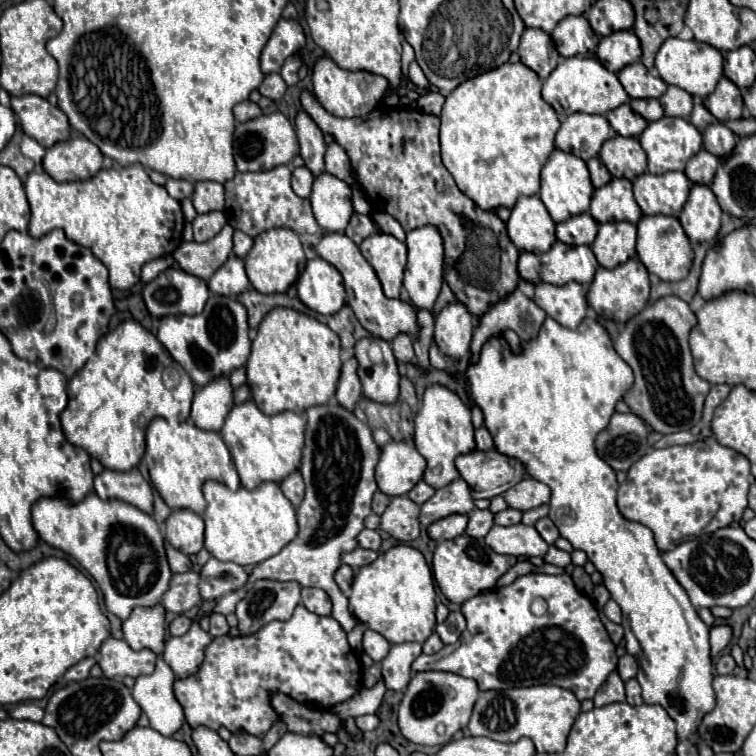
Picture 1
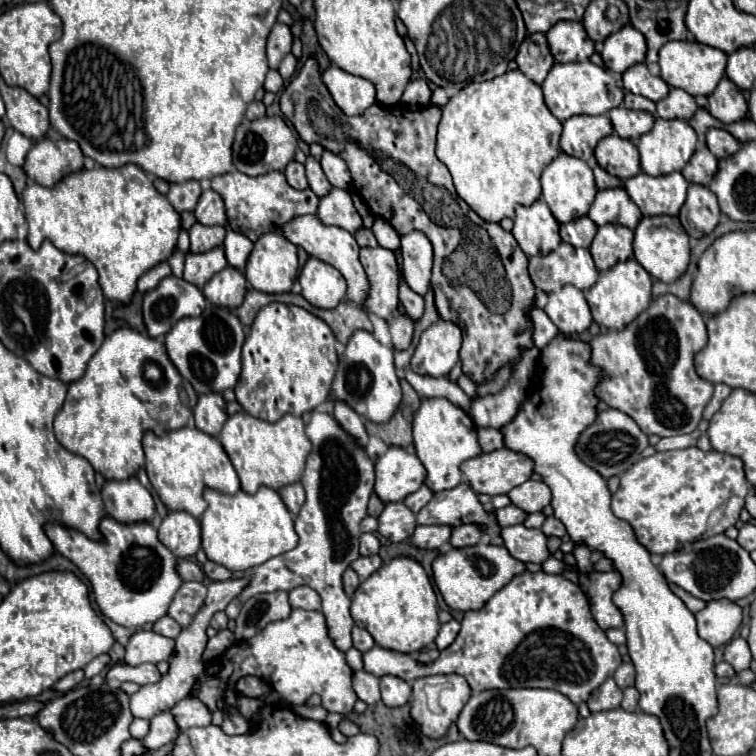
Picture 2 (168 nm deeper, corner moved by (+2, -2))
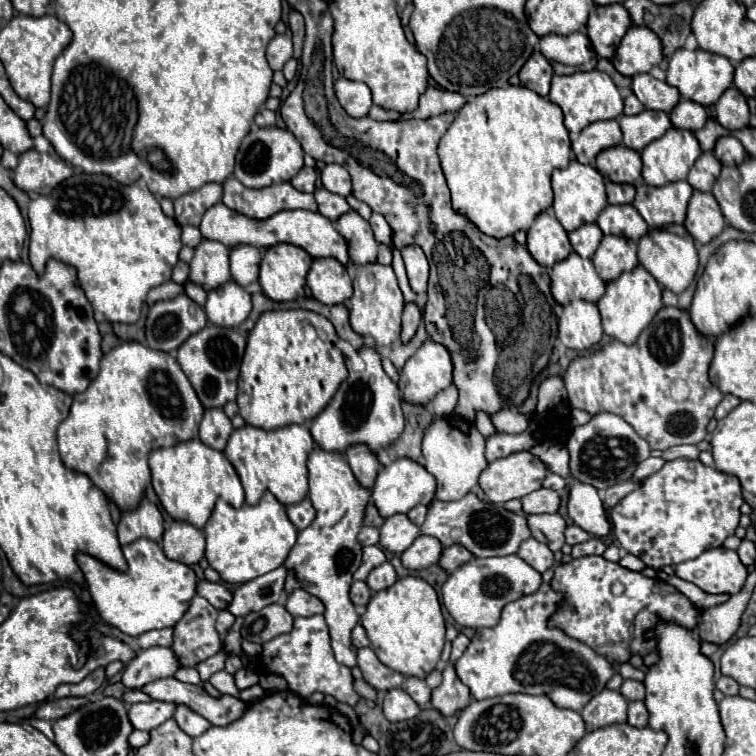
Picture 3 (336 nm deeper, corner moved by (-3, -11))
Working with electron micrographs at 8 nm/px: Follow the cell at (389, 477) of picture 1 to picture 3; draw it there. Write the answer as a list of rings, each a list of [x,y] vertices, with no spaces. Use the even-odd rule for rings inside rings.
[[[399,458],[393,460],[389,466],[381,468],[371,492],[373,492],[373,504],[377,506],[379,514],[383,518],[389,518],[393,514],[405,514],[417,504],[423,502],[429,504],[435,498],[435,478],[421,464],[407,458]]]

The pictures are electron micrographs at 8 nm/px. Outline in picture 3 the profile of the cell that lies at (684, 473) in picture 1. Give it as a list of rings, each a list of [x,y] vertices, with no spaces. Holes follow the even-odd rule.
[[[671,460],[665,466],[651,474],[649,478],[639,482],[639,488],[629,492],[615,508],[611,508],[609,518],[613,522],[613,534],[621,542],[621,546],[641,558],[647,566],[659,570],[661,566],[677,566],[685,560],[697,558],[701,552],[709,548],[723,546],[727,536],[733,536],[739,526],[739,508],[743,504],[739,478],[733,474],[725,474],[717,468],[701,464],[701,460]]]

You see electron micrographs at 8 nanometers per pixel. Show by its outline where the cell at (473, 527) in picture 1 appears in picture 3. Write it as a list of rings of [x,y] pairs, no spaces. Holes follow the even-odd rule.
[[[453,544],[453,546],[449,546],[449,548],[443,550],[441,560],[439,560],[439,566],[443,570],[447,570],[447,572],[455,572],[461,564],[469,562],[471,558],[473,558],[473,554],[467,552],[467,548],[463,548],[461,544]]]

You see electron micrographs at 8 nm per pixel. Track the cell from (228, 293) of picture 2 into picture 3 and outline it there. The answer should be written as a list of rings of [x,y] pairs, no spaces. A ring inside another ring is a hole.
[[[229,280],[209,292],[205,312],[213,324],[237,328],[251,314],[251,296],[235,280]]]

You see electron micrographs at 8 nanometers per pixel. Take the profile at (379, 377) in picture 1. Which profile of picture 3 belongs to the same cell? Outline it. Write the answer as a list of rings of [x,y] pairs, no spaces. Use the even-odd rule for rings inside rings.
[[[361,346],[359,356],[365,362],[363,372],[355,372],[349,364],[349,376],[339,386],[331,404],[311,422],[313,440],[327,452],[345,452],[351,444],[367,444],[373,452],[393,444],[403,432],[403,412],[401,394],[397,384],[385,374],[381,366],[381,356],[373,346]]]

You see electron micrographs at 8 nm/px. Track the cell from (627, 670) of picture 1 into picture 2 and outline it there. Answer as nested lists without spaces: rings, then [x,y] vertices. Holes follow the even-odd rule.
[[[622,663],[616,673],[614,673],[614,681],[618,683],[620,689],[626,689],[630,685],[634,685],[634,665],[632,663]]]

